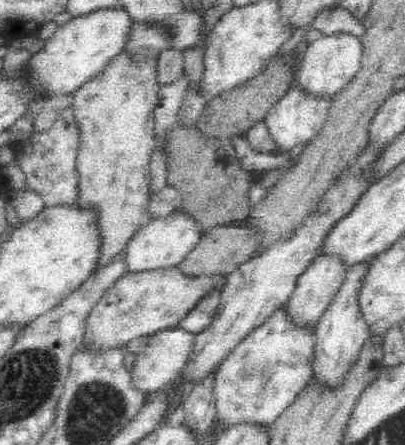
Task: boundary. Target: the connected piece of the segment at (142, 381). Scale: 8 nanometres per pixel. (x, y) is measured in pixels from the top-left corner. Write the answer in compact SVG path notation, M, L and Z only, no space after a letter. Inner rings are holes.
M172 326L150 335L144 349L135 354L135 366L131 369L134 384L144 394L161 390L181 375L193 354L196 334L184 327Z

